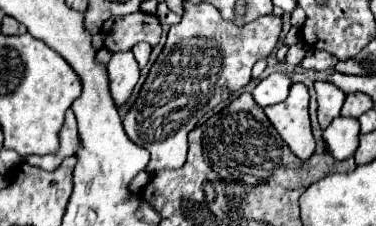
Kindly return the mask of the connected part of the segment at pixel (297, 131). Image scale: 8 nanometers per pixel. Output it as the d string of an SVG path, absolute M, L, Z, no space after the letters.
M303 82L291 84L289 96L281 104L265 108L267 118L281 134L281 138L291 146L291 152L301 160L307 160L315 152L315 138L311 134L309 120L309 94Z

